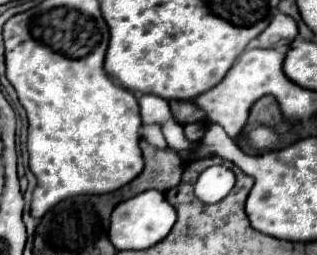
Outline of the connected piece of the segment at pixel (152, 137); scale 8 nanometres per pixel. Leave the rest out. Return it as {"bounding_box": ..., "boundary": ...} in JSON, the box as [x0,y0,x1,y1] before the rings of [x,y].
{"bounding_box":[142,124,169,150],"boundary":[[[156,124],[143,125],[142,128],[142,138],[144,138],[148,143],[154,147],[162,150],[169,149],[166,144],[166,140],[162,133],[161,127]]]}

